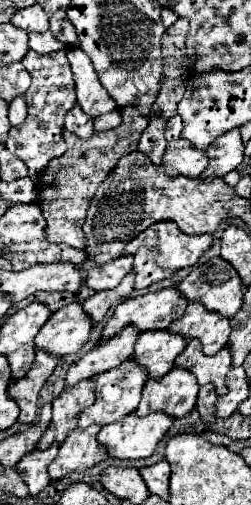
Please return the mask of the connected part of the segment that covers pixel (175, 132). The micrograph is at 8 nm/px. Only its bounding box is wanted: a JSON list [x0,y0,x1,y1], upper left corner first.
[165,115,183,141]

